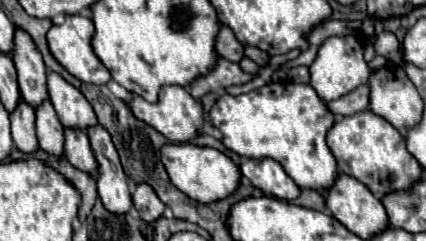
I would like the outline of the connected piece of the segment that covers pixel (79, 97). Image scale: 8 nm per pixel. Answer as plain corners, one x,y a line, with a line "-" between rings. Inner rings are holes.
52,71
48,73
48,95
64,127
86,131
98,123
94,109
86,97

